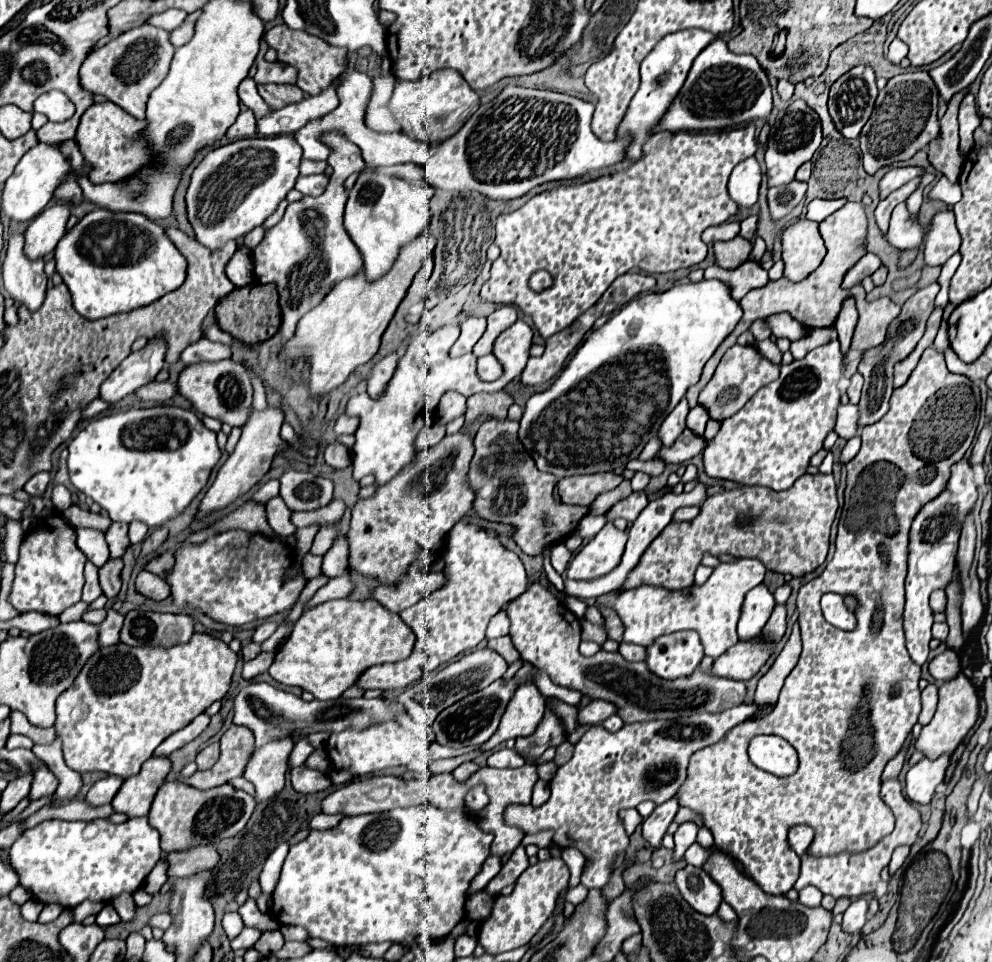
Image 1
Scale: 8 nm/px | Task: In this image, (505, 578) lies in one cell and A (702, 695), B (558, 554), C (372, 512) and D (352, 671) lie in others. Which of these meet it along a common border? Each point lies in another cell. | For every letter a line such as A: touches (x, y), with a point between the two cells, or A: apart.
A: touches (522, 593)
B: apart
C: touches (447, 536)
D: touches (400, 659)

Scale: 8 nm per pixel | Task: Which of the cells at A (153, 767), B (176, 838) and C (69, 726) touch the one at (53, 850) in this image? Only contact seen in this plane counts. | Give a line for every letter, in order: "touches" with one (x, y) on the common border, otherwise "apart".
A: touches (137, 816)
B: touches (157, 833)
C: apart

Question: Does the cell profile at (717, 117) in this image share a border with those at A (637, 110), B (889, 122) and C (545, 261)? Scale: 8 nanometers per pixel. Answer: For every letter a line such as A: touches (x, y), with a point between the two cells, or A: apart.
A: touches (683, 83)
B: apart
C: touches (704, 130)

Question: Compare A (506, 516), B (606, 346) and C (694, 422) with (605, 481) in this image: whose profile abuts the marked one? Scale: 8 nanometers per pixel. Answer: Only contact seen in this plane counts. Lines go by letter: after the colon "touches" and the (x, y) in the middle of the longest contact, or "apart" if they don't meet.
A: touches (574, 504)
B: touches (585, 474)
C: apart

